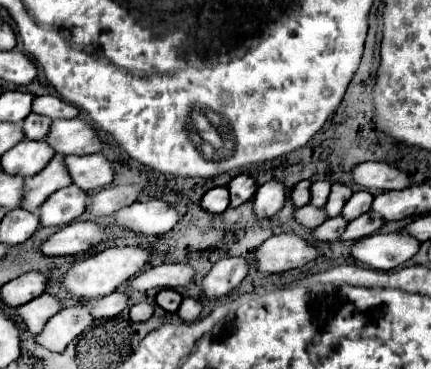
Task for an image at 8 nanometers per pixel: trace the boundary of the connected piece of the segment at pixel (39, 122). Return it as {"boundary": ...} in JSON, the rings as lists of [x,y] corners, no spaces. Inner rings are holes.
{"boundary":[[[30,113],[26,119],[24,119],[24,133],[26,133],[26,139],[44,139],[50,131],[50,125],[52,125],[52,119],[50,117],[44,117],[44,115],[36,115],[36,113]]]}

